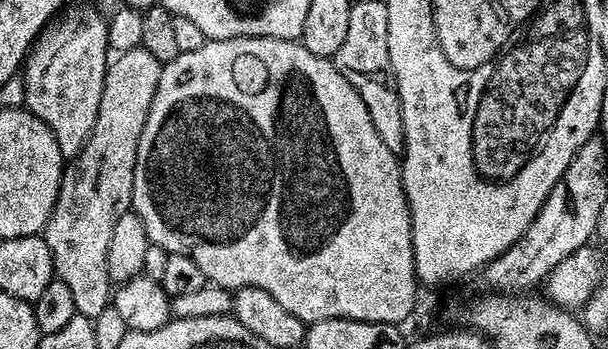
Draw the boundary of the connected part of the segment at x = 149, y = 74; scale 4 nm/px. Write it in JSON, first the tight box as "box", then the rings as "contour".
{"box":[43,48,163,318],"contour":[[[136,48],[135,50],[127,50],[120,53],[116,57],[117,60],[108,65],[105,69],[105,81],[103,82],[103,94],[99,98],[99,110],[97,111],[97,117],[95,118],[95,126],[91,130],[91,134],[87,138],[87,142],[83,146],[83,150],[75,157],[72,162],[64,165],[61,174],[61,185],[59,186],[59,194],[57,195],[57,201],[53,207],[53,212],[49,216],[49,220],[45,224],[45,230],[43,238],[47,242],[47,246],[51,254],[53,255],[53,271],[56,279],[62,280],[67,284],[69,290],[71,290],[72,301],[74,302],[74,310],[76,315],[88,316],[90,318],[103,314],[105,308],[110,307],[111,304],[111,285],[109,283],[109,275],[107,274],[107,245],[111,242],[111,234],[115,231],[115,222],[119,222],[119,218],[124,212],[130,211],[133,203],[133,183],[135,182],[135,158],[137,157],[137,151],[139,150],[139,138],[143,134],[143,126],[147,122],[147,114],[149,113],[149,107],[151,102],[155,98],[155,90],[159,86],[159,78],[161,77],[161,69],[163,65],[159,63],[156,58],[147,54],[145,48]]]}

